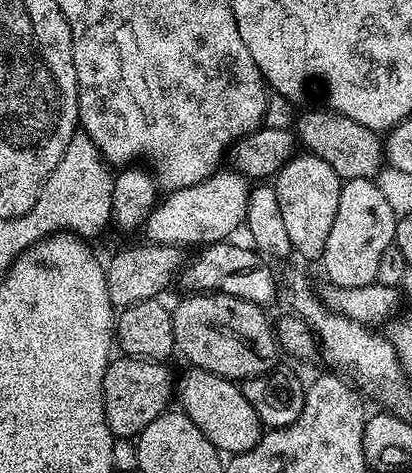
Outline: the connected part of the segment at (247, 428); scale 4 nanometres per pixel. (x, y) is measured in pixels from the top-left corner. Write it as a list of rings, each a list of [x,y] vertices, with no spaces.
[[[190,368],[187,371],[180,378],[181,413],[187,414],[192,424],[196,424],[196,428],[200,428],[200,432],[204,432],[204,436],[208,436],[211,444],[223,455],[233,456],[251,450],[262,439],[264,427],[256,416],[256,408],[244,400],[241,385],[231,379],[209,374],[206,370]]]

